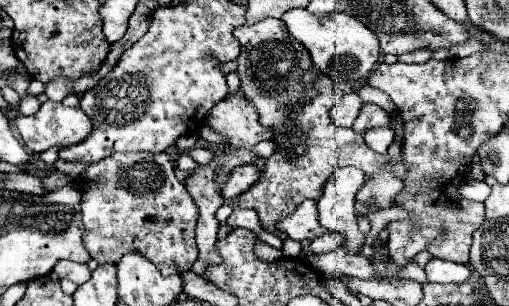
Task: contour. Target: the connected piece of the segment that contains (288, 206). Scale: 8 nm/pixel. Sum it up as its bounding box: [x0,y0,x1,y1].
[233,18,387,232]

